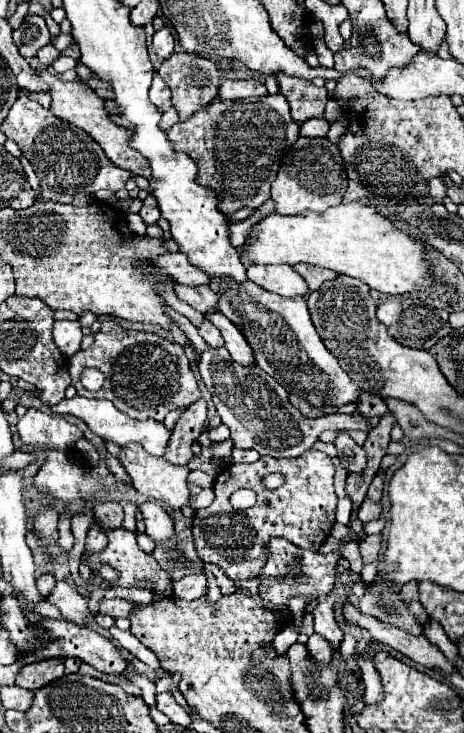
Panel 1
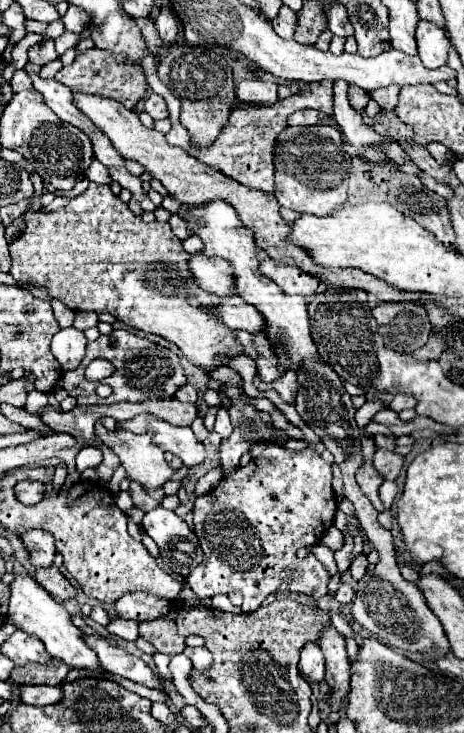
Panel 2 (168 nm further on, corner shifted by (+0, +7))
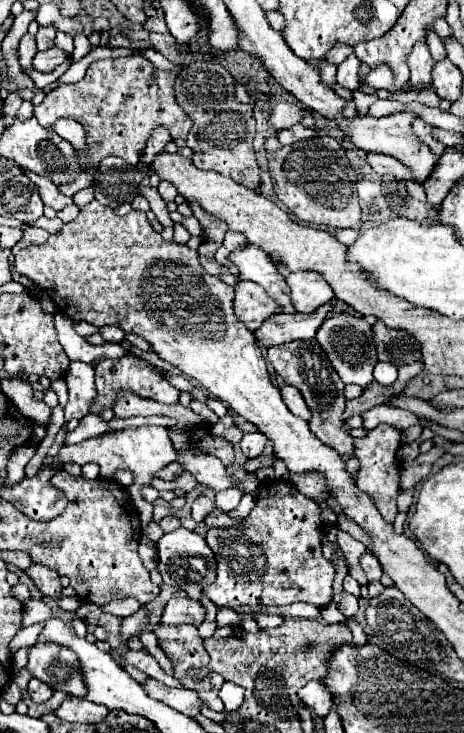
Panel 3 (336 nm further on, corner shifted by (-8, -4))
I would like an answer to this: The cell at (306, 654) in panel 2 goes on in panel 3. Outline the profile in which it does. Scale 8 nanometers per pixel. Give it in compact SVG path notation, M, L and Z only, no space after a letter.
M310 681L306 683L300 691L298 691L300 701L310 707L318 717L326 717L330 707L332 707L332 695L330 691L324 687L322 681Z

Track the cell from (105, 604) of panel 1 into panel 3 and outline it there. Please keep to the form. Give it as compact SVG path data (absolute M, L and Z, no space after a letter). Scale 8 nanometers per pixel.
M172 597L164 609L162 621L164 625L182 625L182 623L190 623L190 625L200 625L206 619L206 609L190 599L190 597Z

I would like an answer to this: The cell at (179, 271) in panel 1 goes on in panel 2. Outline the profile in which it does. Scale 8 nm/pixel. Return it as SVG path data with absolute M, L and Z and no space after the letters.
M192 254L188 268L202 290L214 292L218 296L232 294L232 268L224 258Z

